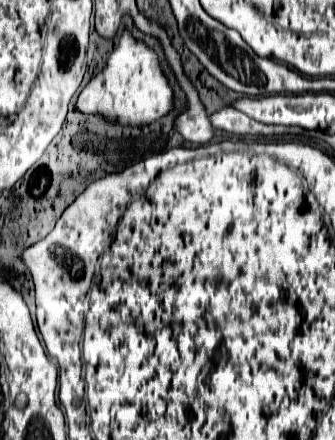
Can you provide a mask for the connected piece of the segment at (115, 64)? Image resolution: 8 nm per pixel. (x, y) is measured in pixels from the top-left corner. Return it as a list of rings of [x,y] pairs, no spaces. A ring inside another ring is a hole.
[[[124,30],[118,44],[110,52],[106,66],[96,74],[78,96],[78,110],[84,114],[102,114],[108,122],[122,126],[146,126],[174,110],[174,90],[162,72],[160,58],[144,40],[136,40]]]

